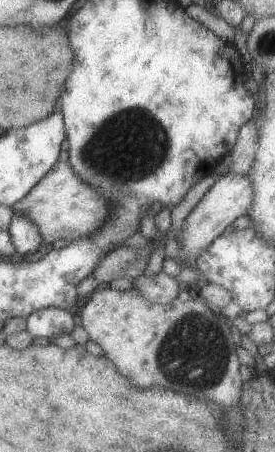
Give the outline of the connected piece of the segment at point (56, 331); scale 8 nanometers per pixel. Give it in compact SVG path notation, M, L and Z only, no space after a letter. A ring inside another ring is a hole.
M42 308L25 317L27 330L34 337L54 337L69 334L74 321L68 310L60 308Z

